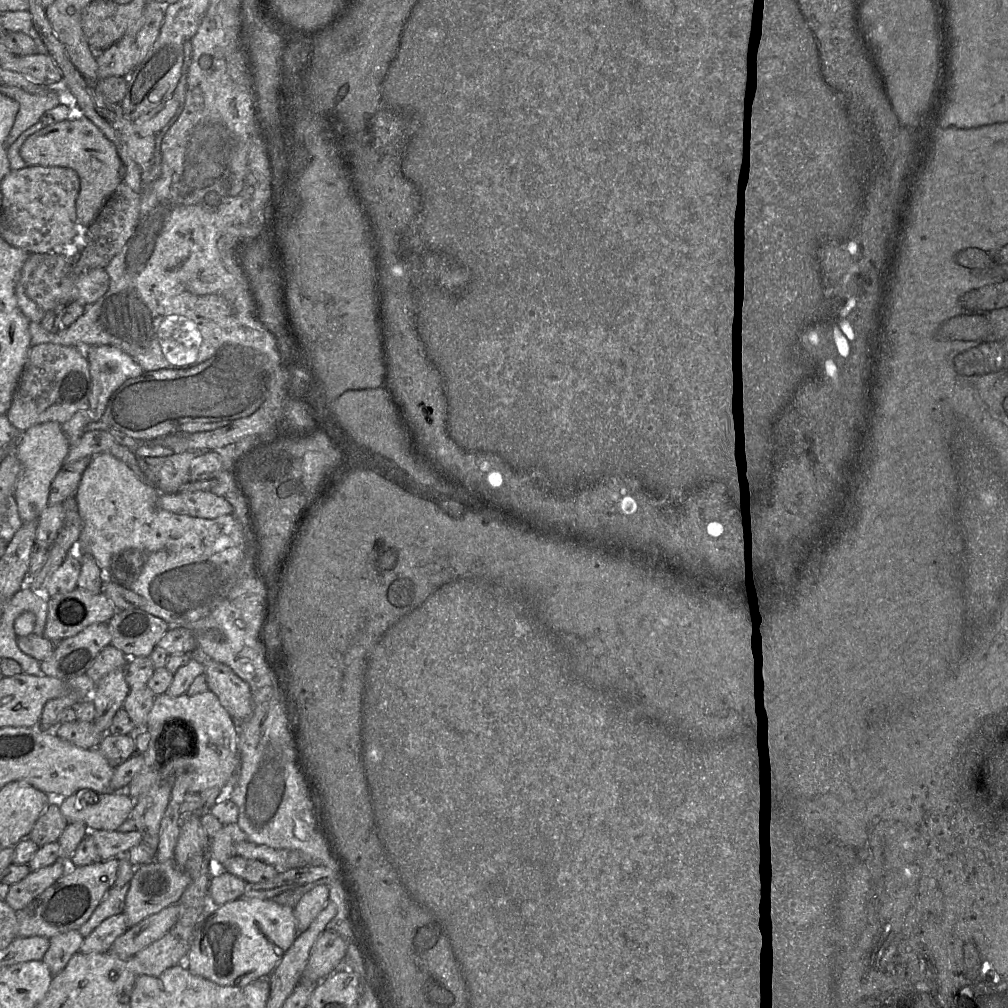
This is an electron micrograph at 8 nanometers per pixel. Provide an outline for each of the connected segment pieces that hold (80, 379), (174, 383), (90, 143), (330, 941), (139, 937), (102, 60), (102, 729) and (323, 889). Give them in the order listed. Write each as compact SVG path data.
M54 343L32 345L5 415L20 432L45 422L61 425L76 412L89 410L90 392L89 364L78 347Z
M223 345L199 364L187 368L143 371L141 375L126 380L110 396L102 417L94 421L102 422L141 442L135 450L138 458L170 456L174 454L172 449L150 441L174 433L183 433L180 432L180 426L187 423L233 421L248 417L266 400L269 385L270 366L262 353L241 345Z
M75 114L28 137L20 149L20 156L28 166L63 167L77 172L80 189L76 199L76 219L81 229L95 220L120 184L124 172L117 146L95 124Z
M326 929L310 951L301 981L319 983L337 969L346 951L347 942L336 932Z
M178 904L162 909L129 927L114 941L111 951L124 959L133 958L138 952L170 932L178 921L179 915Z
M124 35L104 52L97 55L98 79L125 77L141 60L135 37Z
M124 668L110 672L95 683L95 687L87 699L91 700L95 707L93 723L102 736L108 733L114 715L123 707L129 689Z
M326 885L316 886L307 892L294 907L299 933L309 928L317 916L325 909L329 901L329 887Z

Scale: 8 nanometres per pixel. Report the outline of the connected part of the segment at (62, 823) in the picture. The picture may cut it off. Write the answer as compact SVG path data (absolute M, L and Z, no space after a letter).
M53 800L36 821L28 837L39 847L58 842L68 823L60 810L59 801Z

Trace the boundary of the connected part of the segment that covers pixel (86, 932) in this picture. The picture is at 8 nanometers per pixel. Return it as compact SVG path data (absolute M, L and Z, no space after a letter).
M129 885L112 887L90 918L79 928L83 938L88 937L107 918L124 913Z

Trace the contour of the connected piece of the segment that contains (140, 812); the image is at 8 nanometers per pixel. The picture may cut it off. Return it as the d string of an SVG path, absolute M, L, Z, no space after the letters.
M167 772L158 788L152 788L134 800L131 818L143 837L143 843L156 850L159 844L161 821L171 797L175 779L175 776Z

